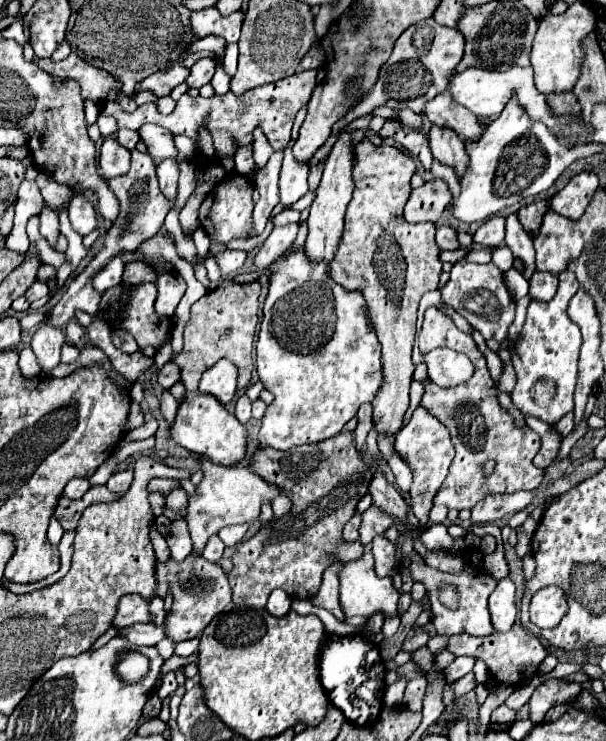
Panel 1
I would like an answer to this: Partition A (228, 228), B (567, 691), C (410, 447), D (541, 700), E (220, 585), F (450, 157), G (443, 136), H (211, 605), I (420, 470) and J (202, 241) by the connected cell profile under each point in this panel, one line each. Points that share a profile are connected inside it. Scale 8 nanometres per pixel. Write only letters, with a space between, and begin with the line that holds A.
A
B D
C I
E H
F G
J

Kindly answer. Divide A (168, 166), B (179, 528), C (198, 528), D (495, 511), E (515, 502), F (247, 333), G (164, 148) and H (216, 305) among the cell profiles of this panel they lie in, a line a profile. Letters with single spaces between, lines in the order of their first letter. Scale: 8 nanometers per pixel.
A
B
C
D E
F H
G

